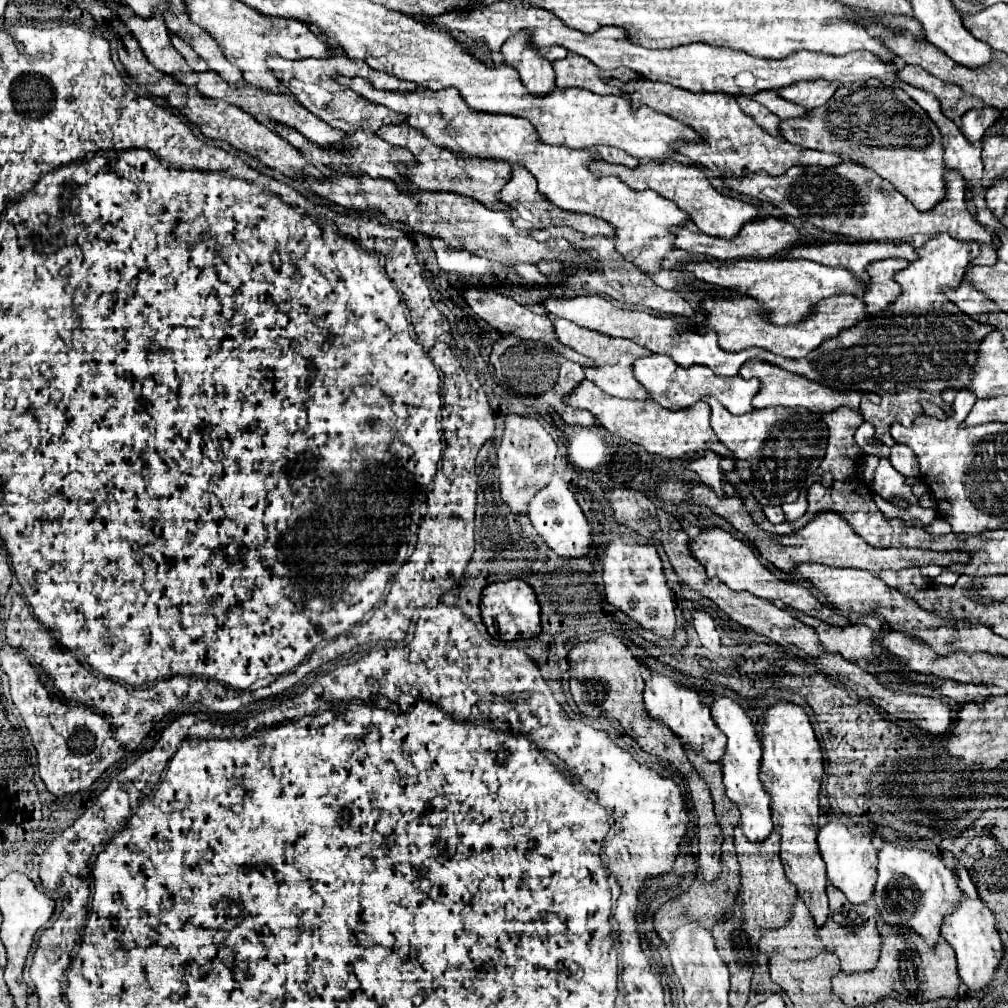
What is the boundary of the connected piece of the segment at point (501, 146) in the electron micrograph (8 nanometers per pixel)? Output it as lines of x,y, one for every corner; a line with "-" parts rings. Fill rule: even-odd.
337,76
337,80
375,104
383,104
393,112
407,114
407,124
417,128
437,146
443,146
461,156
483,156
491,160
503,160
511,166
519,164
527,168
535,176
539,192
555,206
569,212
593,214
613,224
617,230
617,250
625,260
635,262
637,268
647,274
657,274
665,256
675,250
673,228
683,228
691,222
691,218
681,212
675,202
659,196
657,192
635,192
615,176
595,176
591,172
591,164
601,160
599,154
591,150
571,150
565,146
543,144
539,142
529,120
475,112
467,108
457,88
443,88
437,92
429,88
417,88
415,92
387,92
375,90
363,78

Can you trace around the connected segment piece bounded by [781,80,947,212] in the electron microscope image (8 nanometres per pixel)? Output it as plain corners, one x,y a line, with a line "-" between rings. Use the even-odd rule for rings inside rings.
869,80
863,84
851,84
851,86
839,86
837,92
827,100
825,106
809,110
805,118
791,118
781,122
781,134
791,144
799,144
803,148
823,150
823,152
839,152
847,156
851,162
859,162
871,170
875,170
879,176
889,180
917,210
931,210
935,208
943,196
945,196
945,160
943,160
943,136
935,122
919,108
919,104
907,96
905,90
901,90
897,84
885,86
883,82

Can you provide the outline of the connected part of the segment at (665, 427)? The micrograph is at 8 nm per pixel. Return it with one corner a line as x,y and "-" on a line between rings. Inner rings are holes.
583,380
567,398
565,402
573,408
579,410
589,410
593,416
599,418
601,426
605,426
611,434
621,436
629,442
641,444
647,452
659,454
667,460
679,460
685,456
693,456
699,450
711,450
719,456
733,458
733,452
727,450
727,446
717,440
711,424
709,424
709,406
701,400
695,402
693,406
685,410
667,410
655,400
623,400
623,398
613,398
599,390
593,382

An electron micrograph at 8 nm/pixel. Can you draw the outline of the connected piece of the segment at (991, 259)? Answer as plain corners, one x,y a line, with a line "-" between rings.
981,244
981,254
977,258
971,260
971,264
979,266
979,264
995,264
997,254
995,254
995,246
993,244

